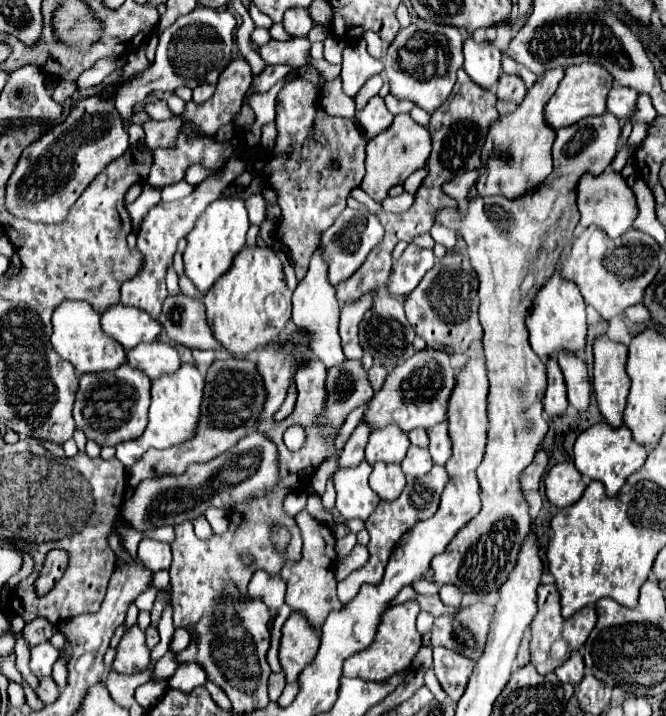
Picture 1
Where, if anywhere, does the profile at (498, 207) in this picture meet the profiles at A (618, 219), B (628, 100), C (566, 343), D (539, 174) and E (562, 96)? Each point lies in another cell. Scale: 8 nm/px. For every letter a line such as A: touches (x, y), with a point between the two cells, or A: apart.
A: touches (575, 190)
B: touches (614, 116)
C: touches (527, 316)
D: touches (535, 186)
E: touches (579, 120)

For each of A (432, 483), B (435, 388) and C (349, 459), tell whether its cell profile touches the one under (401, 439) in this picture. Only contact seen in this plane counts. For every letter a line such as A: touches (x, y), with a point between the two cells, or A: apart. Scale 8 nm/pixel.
A: apart
B: touches (391, 423)
C: touches (366, 443)

